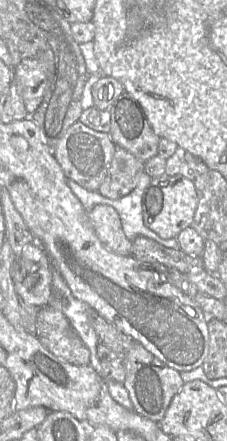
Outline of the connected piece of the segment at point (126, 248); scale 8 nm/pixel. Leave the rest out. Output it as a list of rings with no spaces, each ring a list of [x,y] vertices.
[[[96,205],[87,215],[97,237],[108,250],[122,256],[132,254],[132,242],[124,234],[120,217],[112,206]]]

